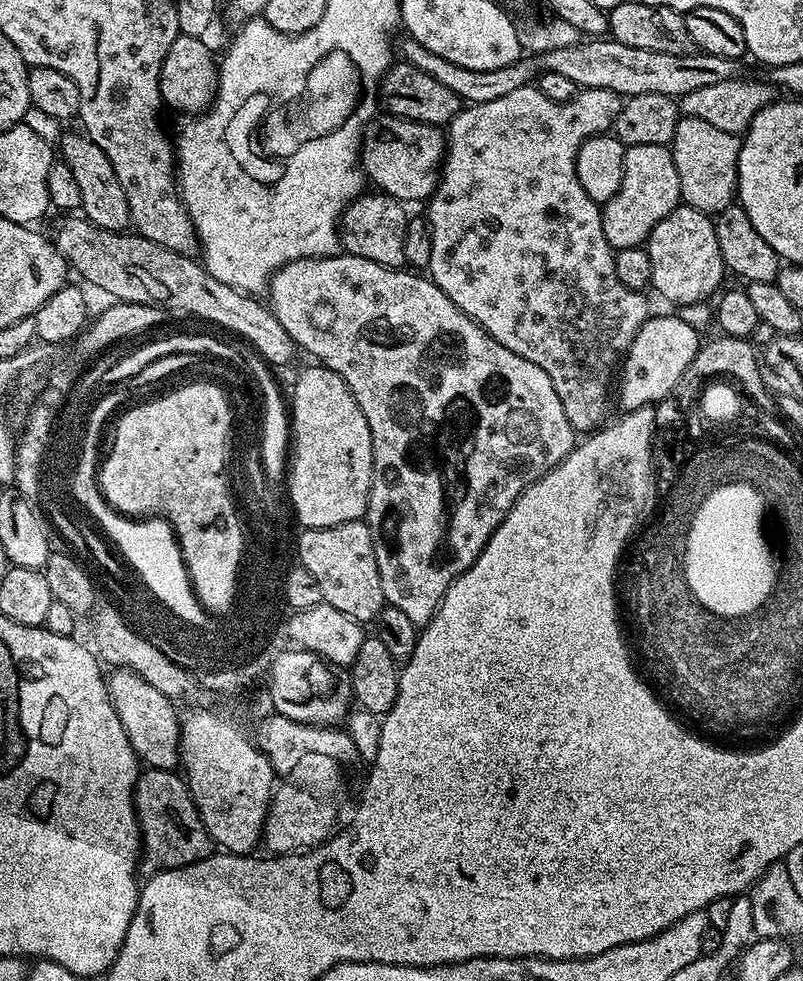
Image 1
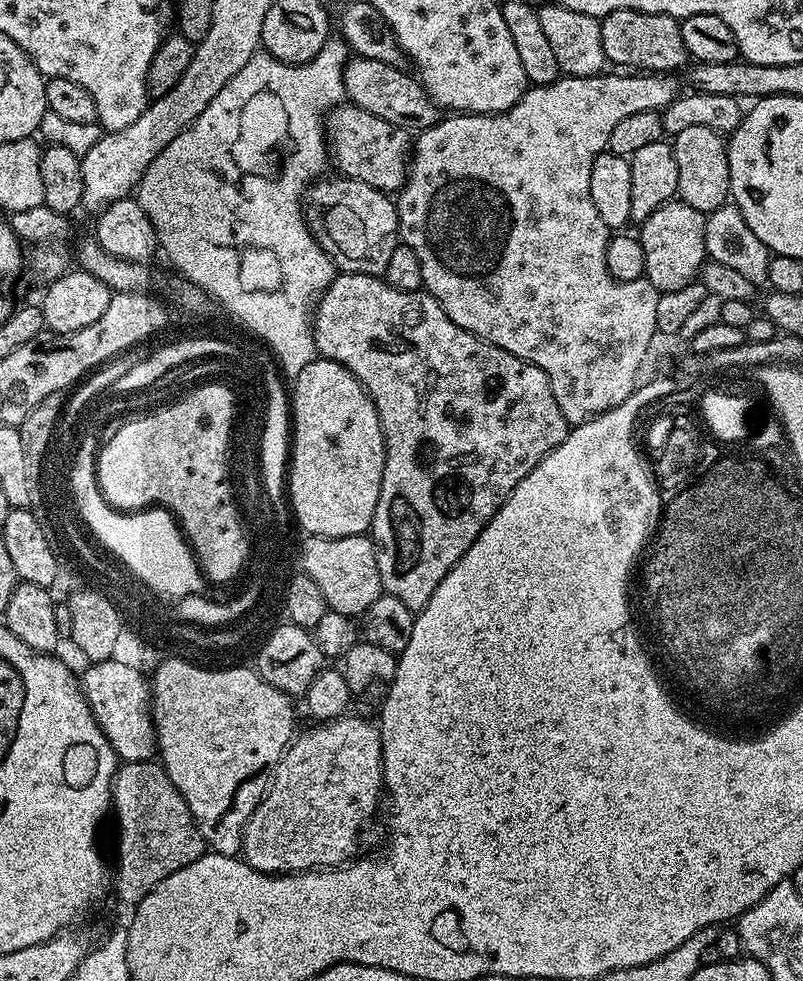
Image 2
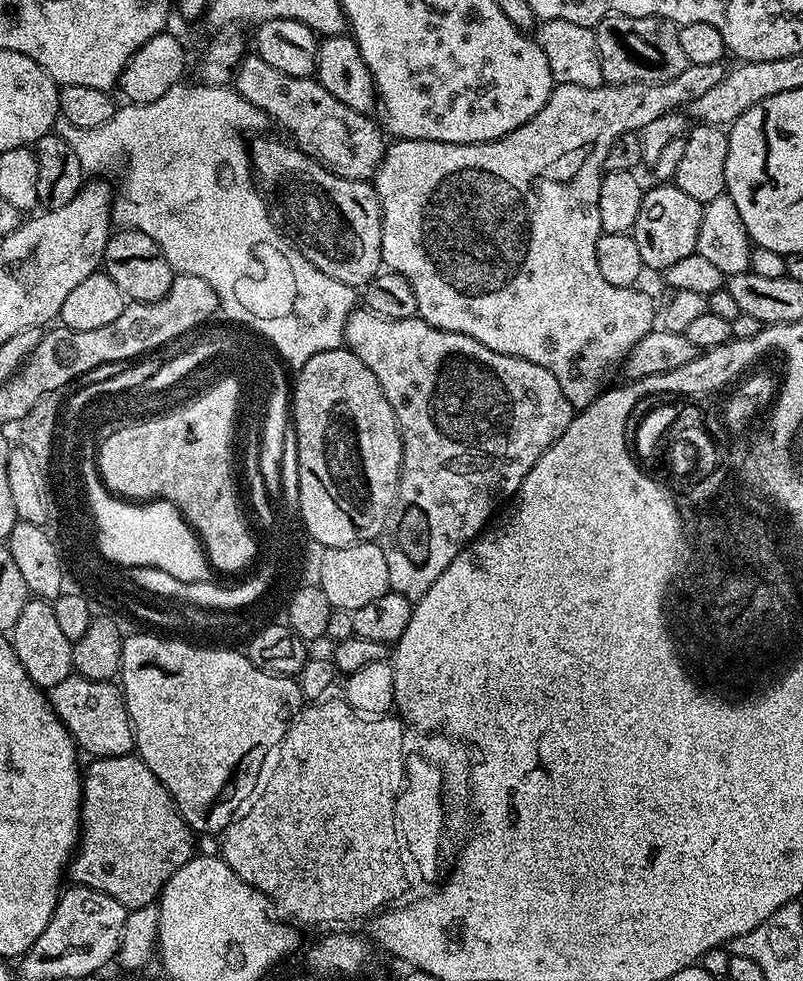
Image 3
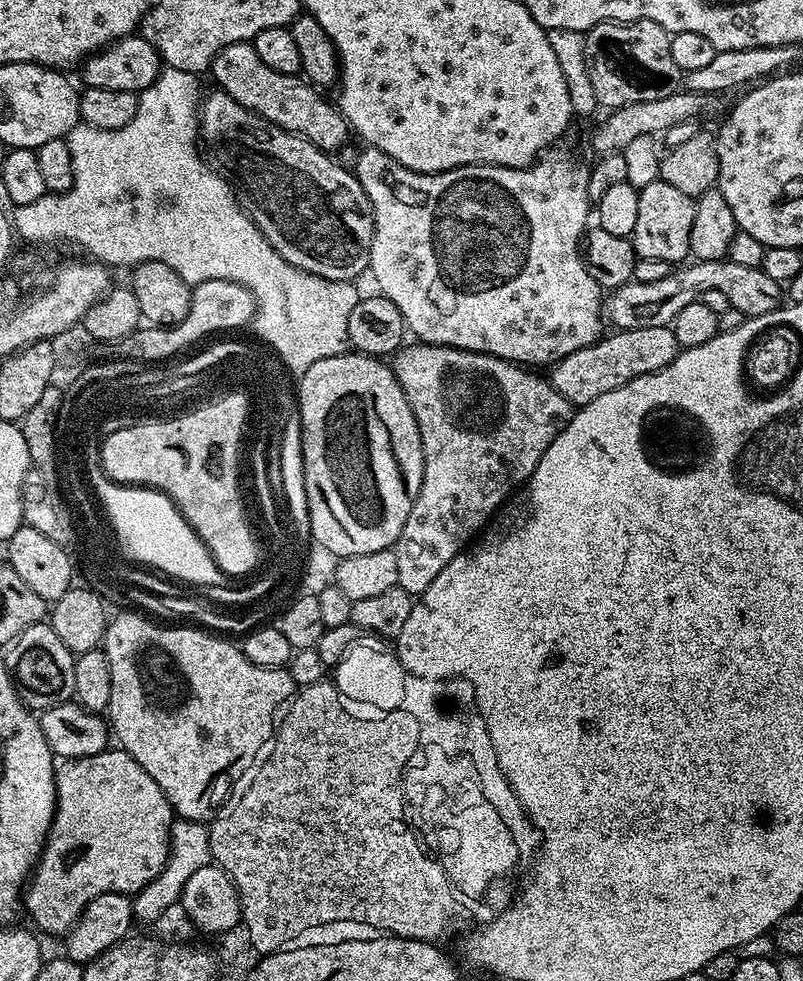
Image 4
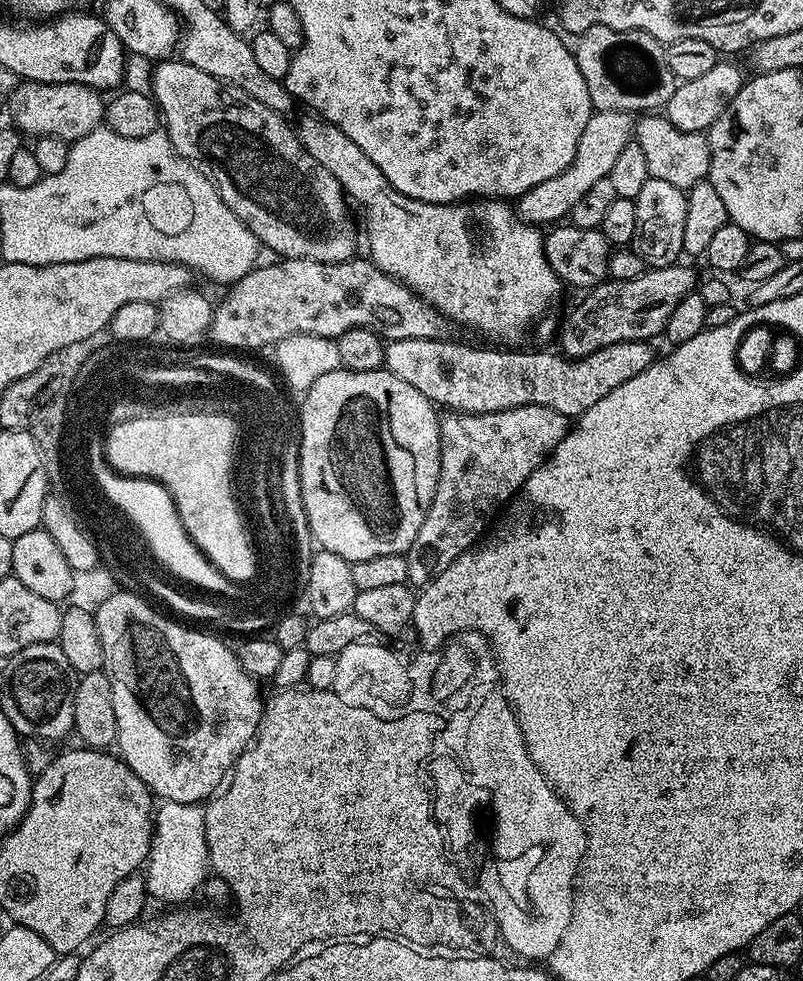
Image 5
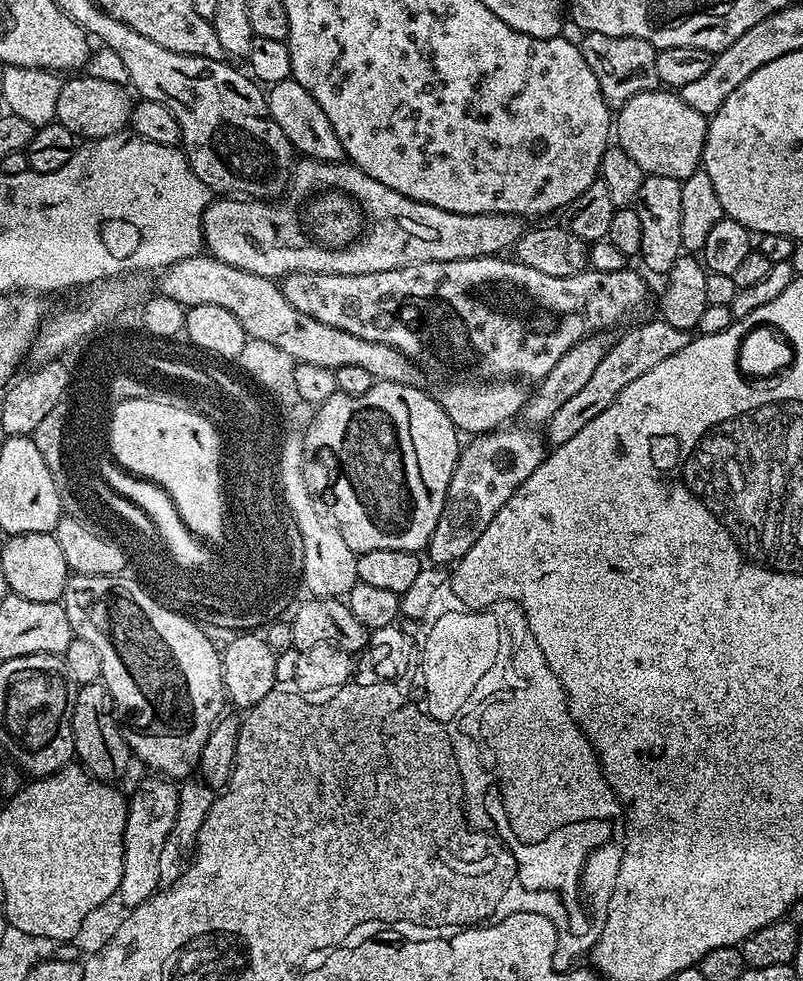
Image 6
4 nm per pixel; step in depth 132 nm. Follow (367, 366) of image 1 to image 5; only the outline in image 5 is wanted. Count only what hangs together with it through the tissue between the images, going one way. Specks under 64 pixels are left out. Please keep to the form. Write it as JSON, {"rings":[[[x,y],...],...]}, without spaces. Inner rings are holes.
{"rings":[[[527,404],[497,412],[449,411],[440,421],[438,486],[434,490],[432,505],[428,507],[428,513],[422,522],[422,530],[418,530],[418,538],[414,538],[406,553],[408,584],[423,586],[430,583],[438,578],[438,574],[442,574],[442,570],[446,570],[446,566],[450,566],[450,562],[454,562],[454,558],[473,547],[485,535],[489,527],[488,519],[495,514],[496,508],[497,512],[503,509],[519,493],[530,474],[534,474],[534,470],[552,455],[569,431],[569,417],[546,406]]]}

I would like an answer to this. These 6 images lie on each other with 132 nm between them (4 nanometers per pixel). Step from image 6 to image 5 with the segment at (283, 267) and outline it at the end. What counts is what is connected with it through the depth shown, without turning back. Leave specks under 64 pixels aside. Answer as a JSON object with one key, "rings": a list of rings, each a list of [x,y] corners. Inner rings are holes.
{"rings":[[[606,110],[605,112],[593,111],[590,122],[586,122],[586,130],[582,130],[582,138],[578,140],[578,150],[574,152],[574,158],[570,162],[570,166],[566,166],[566,170],[562,170],[562,174],[554,174],[554,178],[546,178],[546,182],[538,182],[538,186],[534,186],[529,192],[519,197],[514,204],[516,211],[519,212],[520,217],[527,224],[535,224],[537,226],[545,226],[544,224],[552,226],[565,218],[571,217],[574,205],[582,199],[582,194],[586,194],[586,190],[593,188],[594,182],[602,182],[602,178],[606,178],[610,174],[614,162],[618,159],[618,154],[622,154],[622,150],[626,150],[626,146],[633,143],[633,140],[633,113],[615,112],[614,110]]]}

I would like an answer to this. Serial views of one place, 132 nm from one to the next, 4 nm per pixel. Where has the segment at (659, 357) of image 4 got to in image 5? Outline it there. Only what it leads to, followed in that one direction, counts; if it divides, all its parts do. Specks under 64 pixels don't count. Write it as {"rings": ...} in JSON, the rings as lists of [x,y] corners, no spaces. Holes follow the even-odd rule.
{"rings":[[[402,338],[387,341],[384,345],[384,367],[402,378],[402,382],[410,382],[410,386],[426,394],[426,398],[433,404],[453,412],[497,412],[533,404],[558,410],[558,414],[569,418],[578,418],[583,412],[590,410],[594,402],[606,398],[610,390],[618,390],[622,382],[630,382],[630,378],[642,374],[642,370],[654,363],[653,345],[647,340],[614,342],[614,346],[602,346],[602,350],[594,350],[594,354],[569,358],[556,350],[516,352],[520,350],[501,350],[496,346],[475,348],[472,344],[459,344],[456,340],[444,339]]]}

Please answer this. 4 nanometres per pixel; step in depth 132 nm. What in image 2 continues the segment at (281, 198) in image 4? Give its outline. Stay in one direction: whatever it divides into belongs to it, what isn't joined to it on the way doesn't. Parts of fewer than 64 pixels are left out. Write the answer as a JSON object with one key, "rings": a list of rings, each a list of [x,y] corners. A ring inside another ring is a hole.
{"rings":[[[347,178],[324,179],[317,179],[307,189],[302,200],[304,219],[308,221],[312,237],[320,243],[320,249],[332,259],[333,265],[340,272],[357,272],[383,277],[386,266],[390,266],[390,257],[394,255],[397,244],[401,243],[396,200],[389,193],[379,192],[374,186],[366,186],[366,182]]]}

